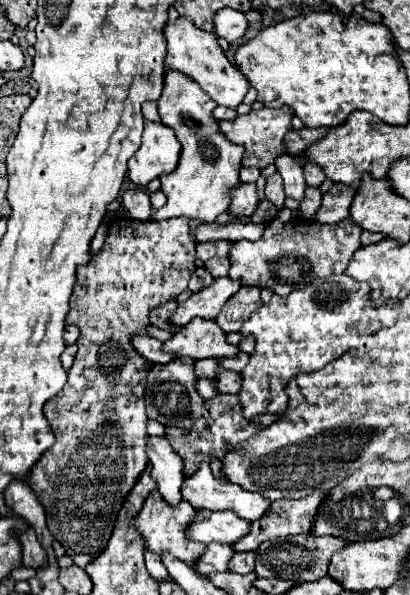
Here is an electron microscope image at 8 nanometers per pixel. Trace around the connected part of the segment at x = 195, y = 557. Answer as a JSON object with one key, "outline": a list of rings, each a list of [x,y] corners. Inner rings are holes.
{"outline":[[[154,490],[146,502],[144,502],[144,508],[140,510],[140,514],[132,520],[136,530],[144,536],[146,540],[146,550],[148,552],[154,552],[154,554],[162,554],[162,552],[170,552],[174,558],[182,560],[186,566],[192,566],[196,570],[196,562],[200,560],[200,556],[206,552],[206,546],[204,544],[196,544],[192,540],[188,540],[186,536],[186,530],[188,526],[192,524],[196,516],[196,510],[188,504],[188,502],[180,502],[180,506],[172,508],[164,502],[164,498],[160,498],[160,492]]]}

